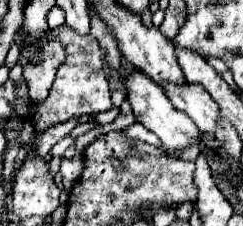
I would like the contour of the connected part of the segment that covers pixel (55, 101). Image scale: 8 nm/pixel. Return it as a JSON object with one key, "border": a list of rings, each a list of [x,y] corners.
{"border":[[[67,24],[49,30],[49,34],[57,36],[61,40],[61,44],[65,46],[65,60],[61,62],[61,68],[57,70],[53,88],[49,90],[49,96],[45,98],[45,102],[35,104],[35,112],[29,118],[35,128],[33,140],[37,136],[41,136],[41,132],[45,132],[45,128],[51,128],[59,122],[67,122],[73,116],[97,114],[97,112],[111,110],[111,106],[113,106],[109,84],[107,84],[105,70],[103,70],[103,50],[101,50],[99,42],[91,34],[81,36],[81,34],[73,32]]]}

